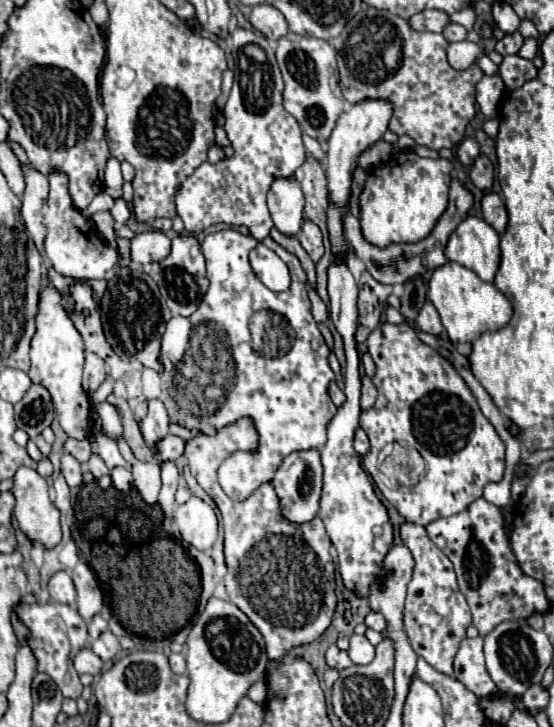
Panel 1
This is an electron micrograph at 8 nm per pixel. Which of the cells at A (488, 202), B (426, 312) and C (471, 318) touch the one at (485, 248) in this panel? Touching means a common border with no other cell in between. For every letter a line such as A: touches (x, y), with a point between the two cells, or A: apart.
A: touches (490, 225)
B: apart
C: touches (471, 270)

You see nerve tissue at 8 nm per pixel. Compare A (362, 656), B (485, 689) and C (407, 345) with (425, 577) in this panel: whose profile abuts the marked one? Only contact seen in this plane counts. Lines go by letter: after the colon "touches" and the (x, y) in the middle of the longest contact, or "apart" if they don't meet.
A: apart
B: touches (455, 655)
C: touches (416, 523)

